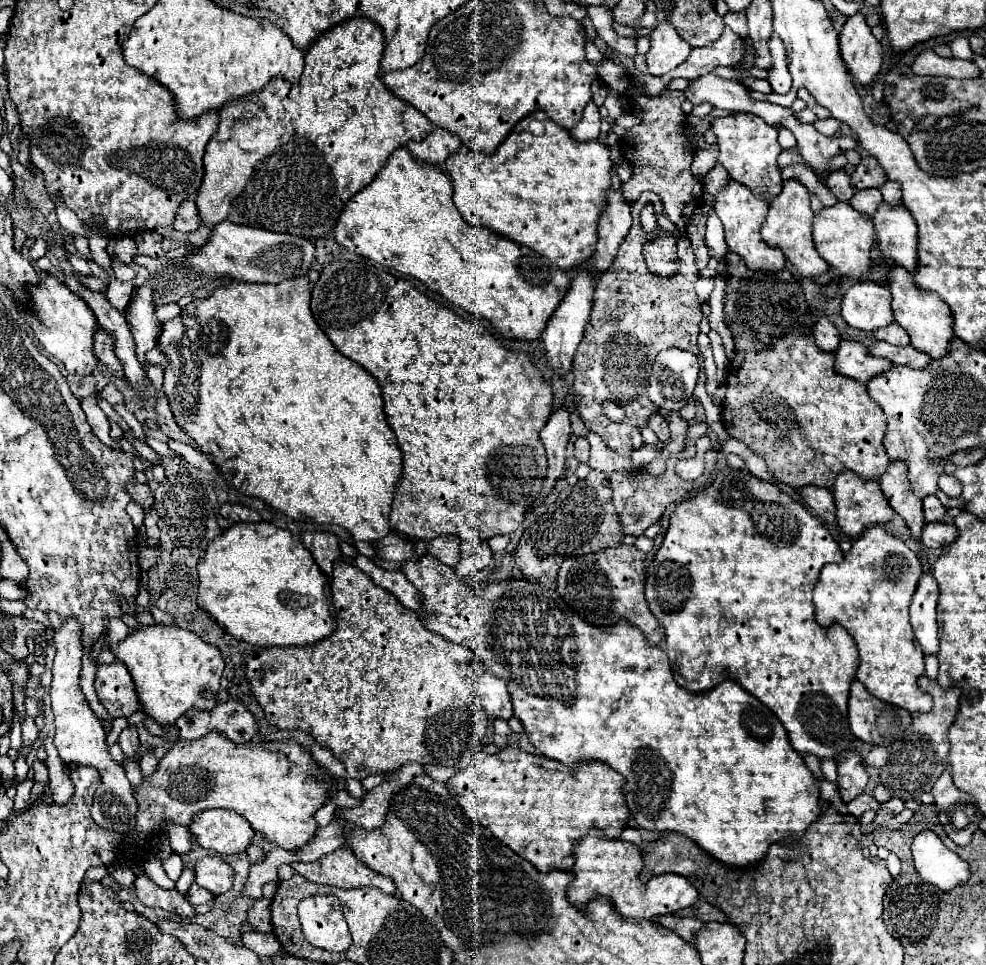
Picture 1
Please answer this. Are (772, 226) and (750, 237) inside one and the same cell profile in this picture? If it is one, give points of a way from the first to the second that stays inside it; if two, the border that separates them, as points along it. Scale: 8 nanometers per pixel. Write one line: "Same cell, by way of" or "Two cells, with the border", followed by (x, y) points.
Two cells, with the border (770, 202), (767, 216), (761, 225), (761, 237), (767, 242), (767, 245), (772, 245), (772, 248), (779, 248), (786, 258)

